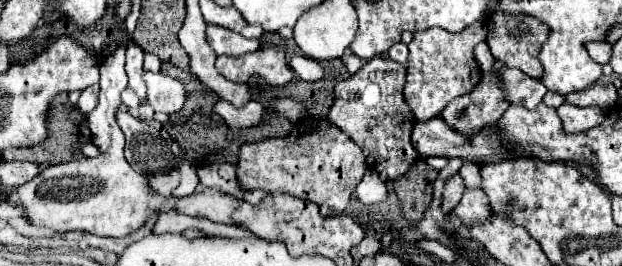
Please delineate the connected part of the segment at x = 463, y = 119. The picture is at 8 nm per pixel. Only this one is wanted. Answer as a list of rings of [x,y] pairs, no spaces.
[[[494,71],[482,73],[480,83],[464,97],[448,103],[442,111],[444,121],[464,135],[472,135],[486,125],[494,125],[508,109],[508,99]]]

